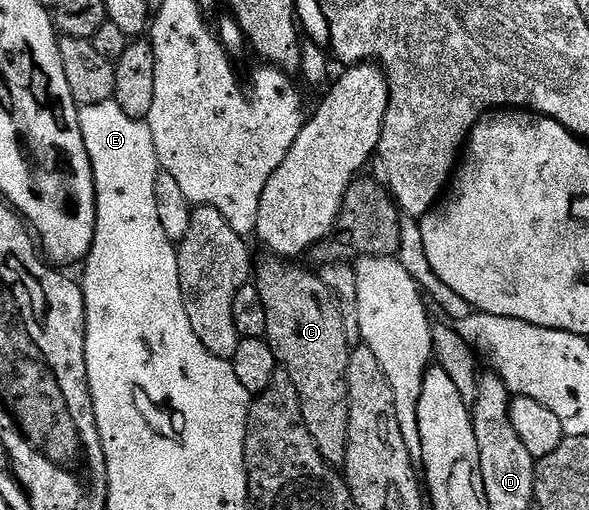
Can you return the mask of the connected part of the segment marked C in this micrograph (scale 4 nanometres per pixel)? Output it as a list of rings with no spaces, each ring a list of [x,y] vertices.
[[[264,257],[264,260],[257,262],[254,267],[254,286],[258,289],[258,297],[262,297],[262,305],[266,305],[266,336],[268,344],[272,346],[272,352],[276,355],[276,362],[294,381],[294,389],[298,389],[298,401],[302,405],[302,417],[306,421],[306,429],[310,429],[310,437],[314,437],[314,445],[318,445],[318,453],[326,462],[333,465],[343,464],[348,448],[348,434],[350,433],[350,421],[348,420],[348,390],[346,389],[346,365],[348,364],[348,331],[344,328],[344,315],[336,308],[336,303],[332,300],[332,295],[328,292],[328,287],[316,275],[311,275],[308,271],[303,271],[292,261],[285,261],[279,257]]]

